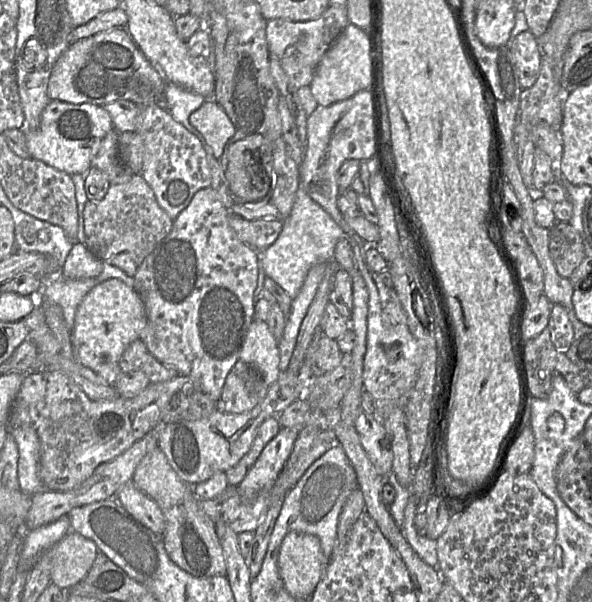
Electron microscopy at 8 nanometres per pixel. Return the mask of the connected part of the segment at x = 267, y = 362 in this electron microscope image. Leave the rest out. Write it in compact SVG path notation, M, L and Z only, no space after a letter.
M254 320L246 333L239 360L253 366L270 386L279 377L280 353L267 322Z

